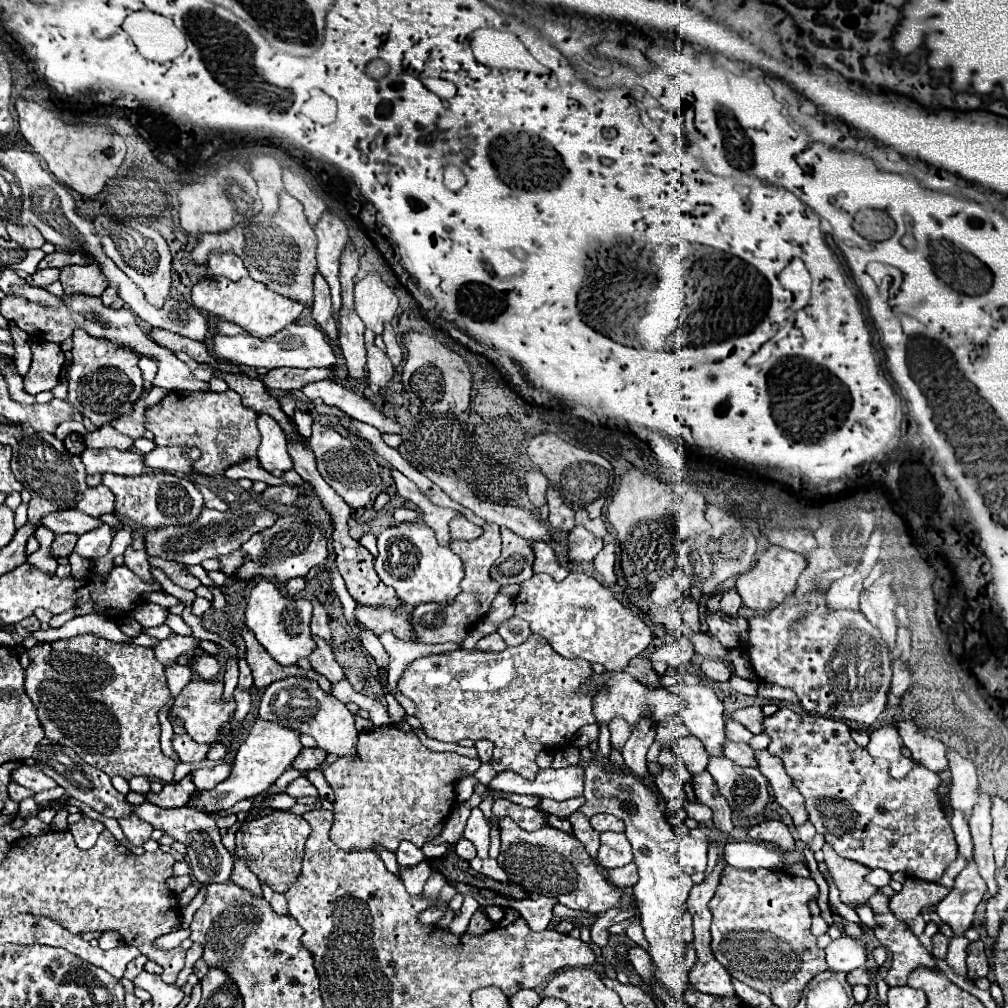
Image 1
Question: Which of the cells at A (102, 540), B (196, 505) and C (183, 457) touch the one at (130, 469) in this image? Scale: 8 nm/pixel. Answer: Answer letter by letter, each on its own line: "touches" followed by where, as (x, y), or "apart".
A: apart
B: touches (123, 474)
C: touches (143, 462)

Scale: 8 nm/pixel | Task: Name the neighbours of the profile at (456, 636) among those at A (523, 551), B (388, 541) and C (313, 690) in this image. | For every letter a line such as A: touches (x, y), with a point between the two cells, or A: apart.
A: touches (495, 560)
B: touches (460, 583)
C: apart

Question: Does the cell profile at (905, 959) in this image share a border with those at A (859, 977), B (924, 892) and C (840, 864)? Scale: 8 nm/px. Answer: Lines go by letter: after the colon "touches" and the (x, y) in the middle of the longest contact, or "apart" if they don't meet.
A: apart
B: touches (892, 913)
C: touches (871, 895)

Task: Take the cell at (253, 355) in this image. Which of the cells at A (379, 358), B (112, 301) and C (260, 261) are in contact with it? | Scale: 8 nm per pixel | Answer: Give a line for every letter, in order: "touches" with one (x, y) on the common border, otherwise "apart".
A: apart
B: apart
C: apart

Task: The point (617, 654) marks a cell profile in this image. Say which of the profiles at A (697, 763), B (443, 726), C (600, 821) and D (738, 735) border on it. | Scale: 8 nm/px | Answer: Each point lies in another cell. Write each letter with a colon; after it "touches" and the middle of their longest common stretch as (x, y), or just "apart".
A: apart
B: touches (552, 647)
C: apart
D: apart

